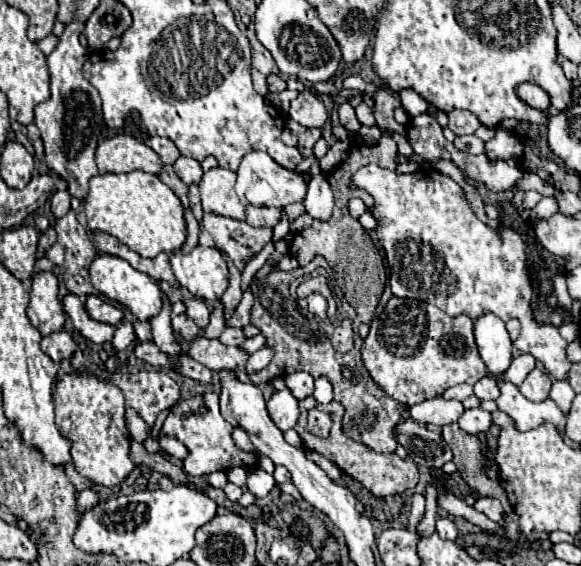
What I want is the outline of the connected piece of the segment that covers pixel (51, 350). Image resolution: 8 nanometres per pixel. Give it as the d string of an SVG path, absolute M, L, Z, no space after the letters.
M67 331L51 333L51 335L43 337L43 341L41 341L41 351L47 357L51 357L55 363L59 363L63 359L71 359L75 349L77 349L77 345L73 343L73 339Z

